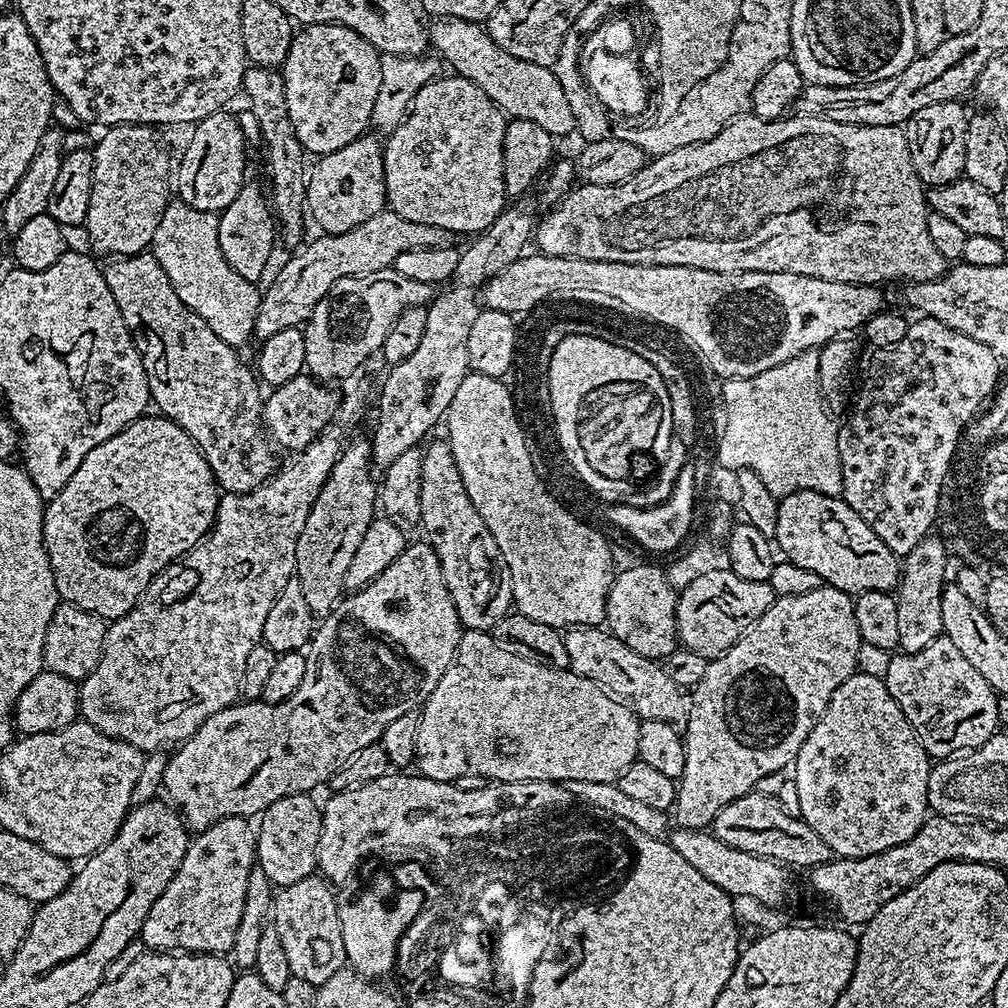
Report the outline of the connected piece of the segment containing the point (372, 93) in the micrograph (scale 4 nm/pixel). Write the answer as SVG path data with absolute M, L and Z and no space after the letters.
M306 24L293 35L288 57L282 65L286 110L292 123L295 142L300 143L306 151L312 152L313 157L337 152L339 148L346 147L353 138L361 135L360 123L377 109L380 58L381 54L366 38L342 24Z

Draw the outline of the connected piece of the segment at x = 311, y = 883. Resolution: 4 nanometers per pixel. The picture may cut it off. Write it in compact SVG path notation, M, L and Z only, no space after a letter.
M319 875L302 878L302 882L294 882L294 886L286 886L275 893L270 913L292 974L314 986L327 982L338 967L338 952L333 937L332 940L328 937L328 920L324 917L324 904L332 900L327 887L329 885Z

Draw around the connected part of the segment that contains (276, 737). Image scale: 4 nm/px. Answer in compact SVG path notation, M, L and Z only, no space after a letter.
M423 542L423 544L409 543L405 546L397 557L376 576L375 580L371 580L359 592L345 595L336 607L319 621L319 624L320 629L313 636L311 633L310 636L310 647L306 652L308 657L306 674L302 677L302 686L298 686L298 690L294 690L294 694L290 694L290 698L286 698L286 702L278 702L277 704L265 704L263 702L233 703L231 708L224 708L221 712L215 712L212 717L202 721L196 732L172 752L174 753L172 757L167 758L163 771L163 787L165 789L168 787L169 794L177 800L175 803L178 805L183 819L193 829L203 830L214 820L221 820L223 816L250 818L262 812L265 806L273 804L278 798L308 794L313 791L311 788L316 788L319 784L321 787L340 765L345 764L352 756L363 753L365 751L363 748L370 747L372 743L375 745L395 719L411 713L413 711L412 703L416 699L417 703L422 694L430 693L434 686L438 686L442 674L446 674L446 670L452 665L452 659L456 657L456 647L462 631L458 611L451 600L450 590L447 589L446 582L443 580L438 554L428 542Z

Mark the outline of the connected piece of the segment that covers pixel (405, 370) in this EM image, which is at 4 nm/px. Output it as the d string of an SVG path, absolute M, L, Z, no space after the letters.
M455 268L452 283L445 288L447 289L441 293L439 291L427 305L422 336L414 351L404 361L393 365L389 369L390 376L384 380L380 392L380 398L384 403L392 401L396 404L414 403L415 409L384 410L379 414L376 436L370 442L370 452L375 461L376 459L382 462L392 461L418 444L416 442L421 438L426 424L422 410L426 406L430 386L447 374L454 354L461 351L469 334L469 326L477 317L479 309L476 307L475 295L460 298L463 288L459 268Z

